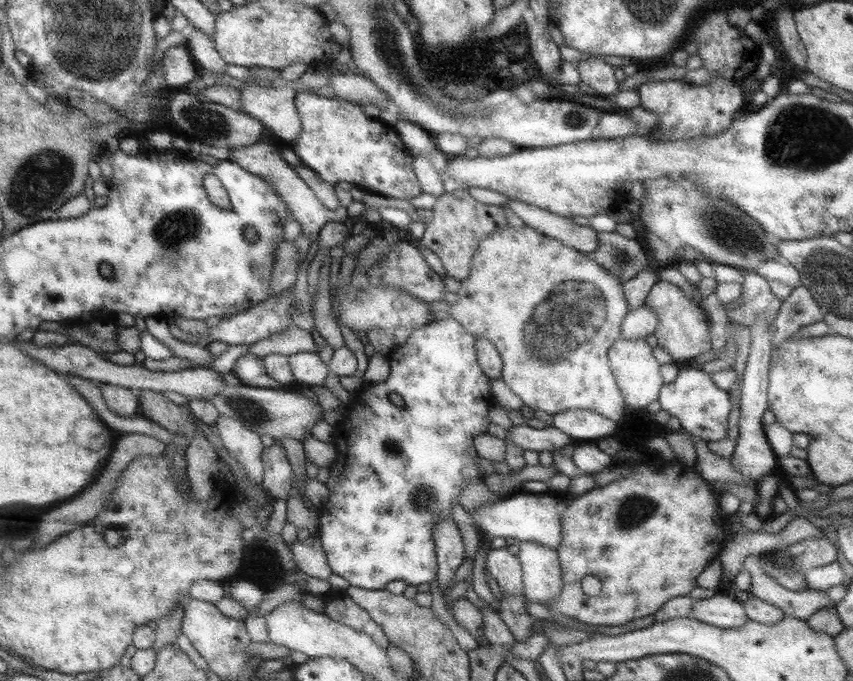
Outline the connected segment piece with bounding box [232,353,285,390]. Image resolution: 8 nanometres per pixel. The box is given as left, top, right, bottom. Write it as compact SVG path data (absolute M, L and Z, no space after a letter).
M249 353L236 360L232 373L244 385L274 388L276 390L285 388L267 374L262 359Z

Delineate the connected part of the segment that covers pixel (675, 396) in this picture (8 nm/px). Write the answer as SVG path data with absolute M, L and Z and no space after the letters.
M700 367L679 370L676 380L665 384L660 390L658 402L660 402L662 410L679 418L684 430L691 432L693 436L700 437L706 442L727 437L725 434L727 433L728 417L735 408L735 404L731 400L731 394L720 390L710 378L710 374L703 372Z

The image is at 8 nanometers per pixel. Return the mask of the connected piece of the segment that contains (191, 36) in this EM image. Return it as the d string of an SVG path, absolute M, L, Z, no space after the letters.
M189 27L185 32L188 39L185 45L190 49L198 66L205 72L211 72L215 77L215 74L225 72L228 63L216 50L212 38L193 27Z

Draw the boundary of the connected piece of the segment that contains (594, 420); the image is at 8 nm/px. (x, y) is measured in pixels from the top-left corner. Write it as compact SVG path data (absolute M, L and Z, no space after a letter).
M566 410L553 415L553 425L559 431L569 434L577 441L596 441L596 438L610 436L620 422L606 418L594 410Z

